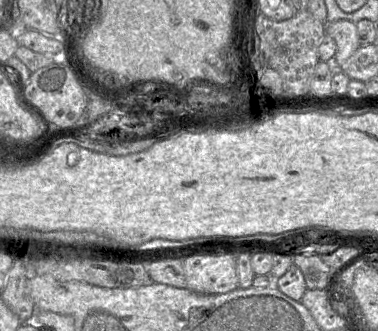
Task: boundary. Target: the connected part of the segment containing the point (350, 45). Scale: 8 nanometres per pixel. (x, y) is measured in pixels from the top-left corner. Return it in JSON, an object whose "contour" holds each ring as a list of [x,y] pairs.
{"contour":[[[339,20],[326,25],[326,34],[336,43],[336,54],[332,65],[340,68],[360,47],[357,26],[348,20]]]}

